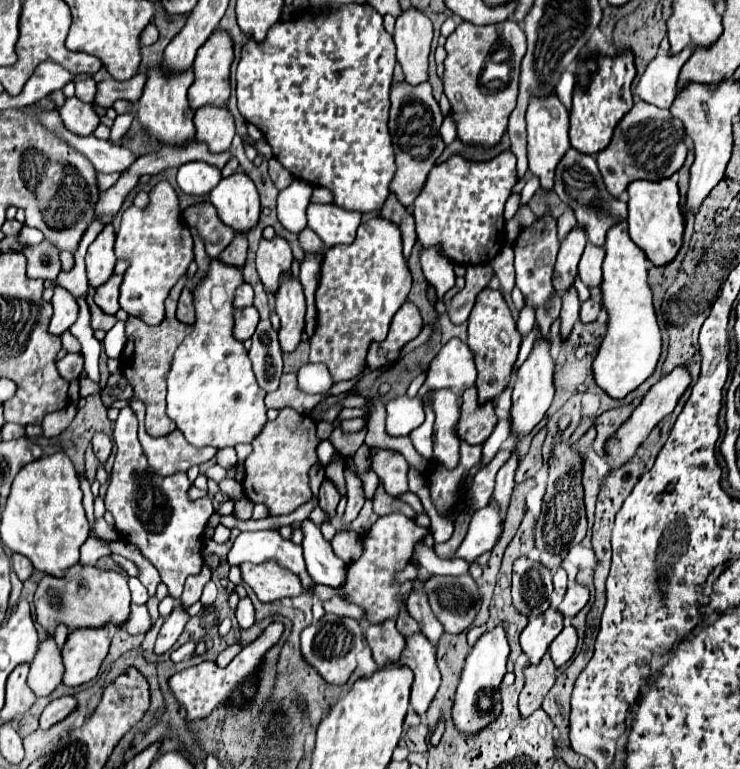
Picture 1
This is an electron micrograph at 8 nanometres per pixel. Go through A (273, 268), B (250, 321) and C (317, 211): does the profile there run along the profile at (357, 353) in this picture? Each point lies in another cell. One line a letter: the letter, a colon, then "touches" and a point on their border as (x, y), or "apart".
A: apart
B: apart
C: touches (346, 243)

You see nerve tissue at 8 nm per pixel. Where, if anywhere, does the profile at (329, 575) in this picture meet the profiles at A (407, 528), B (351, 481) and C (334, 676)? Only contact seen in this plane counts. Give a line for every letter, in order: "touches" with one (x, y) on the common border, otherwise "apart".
A: touches (335, 587)
B: apart
C: apart

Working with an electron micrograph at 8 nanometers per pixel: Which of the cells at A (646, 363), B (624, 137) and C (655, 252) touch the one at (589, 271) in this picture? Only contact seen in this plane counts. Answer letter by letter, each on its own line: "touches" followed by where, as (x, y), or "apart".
A: touches (601, 266)
B: apart
C: apart

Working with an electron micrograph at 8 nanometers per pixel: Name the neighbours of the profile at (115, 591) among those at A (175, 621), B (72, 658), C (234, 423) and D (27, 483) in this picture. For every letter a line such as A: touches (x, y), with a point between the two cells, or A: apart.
A: apart
B: touches (89, 627)
C: apart
D: touches (62, 575)

